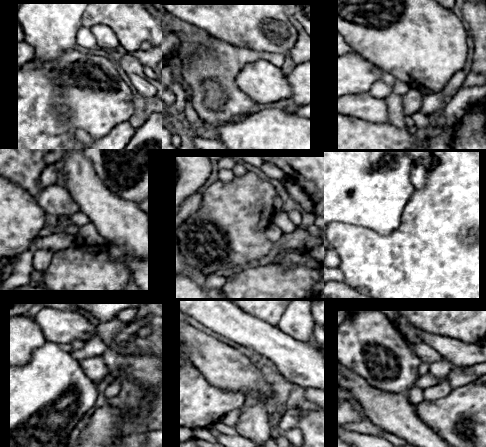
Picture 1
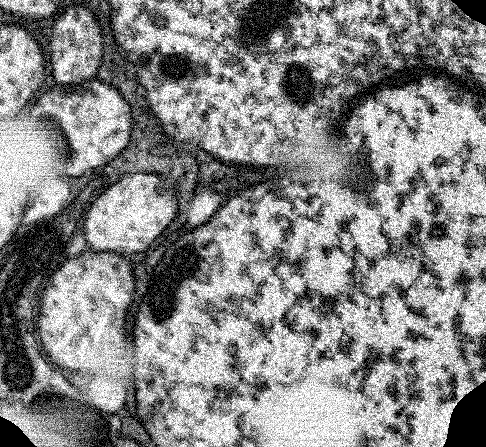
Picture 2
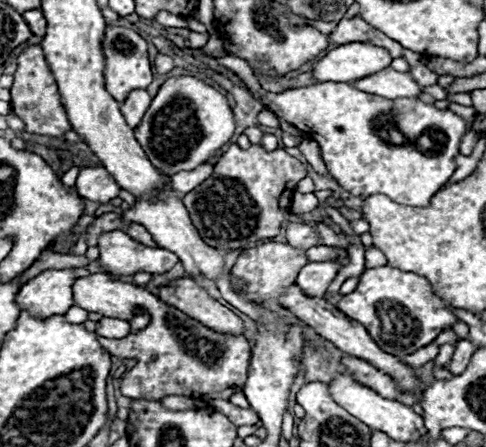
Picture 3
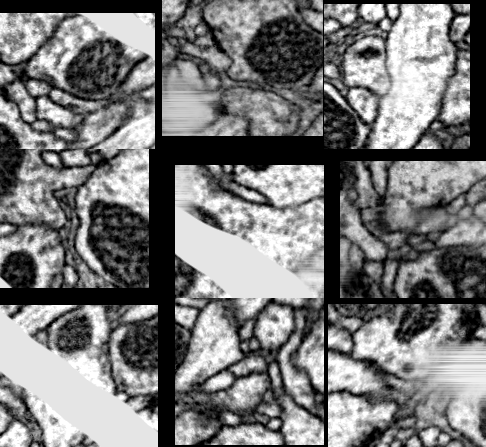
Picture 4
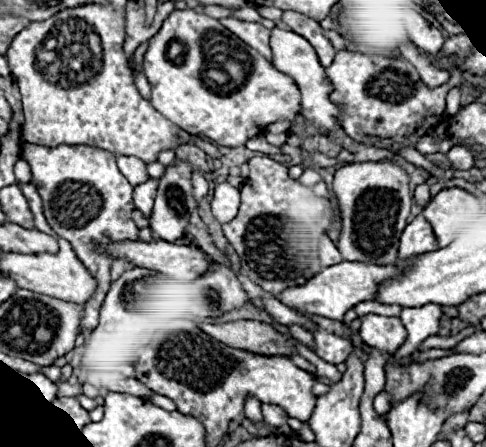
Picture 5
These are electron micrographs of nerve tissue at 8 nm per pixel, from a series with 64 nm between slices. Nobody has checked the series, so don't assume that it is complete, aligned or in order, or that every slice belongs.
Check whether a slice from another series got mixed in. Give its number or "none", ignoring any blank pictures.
2

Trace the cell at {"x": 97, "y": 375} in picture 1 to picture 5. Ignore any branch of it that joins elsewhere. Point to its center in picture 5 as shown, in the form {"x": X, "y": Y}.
{"x": 276, "y": 416}

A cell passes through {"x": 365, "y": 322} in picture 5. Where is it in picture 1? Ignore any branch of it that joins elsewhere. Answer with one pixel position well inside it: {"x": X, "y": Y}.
{"x": 56, "y": 200}

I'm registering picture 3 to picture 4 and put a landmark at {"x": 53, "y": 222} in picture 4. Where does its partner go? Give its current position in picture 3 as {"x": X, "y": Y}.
{"x": 132, "y": 392}

